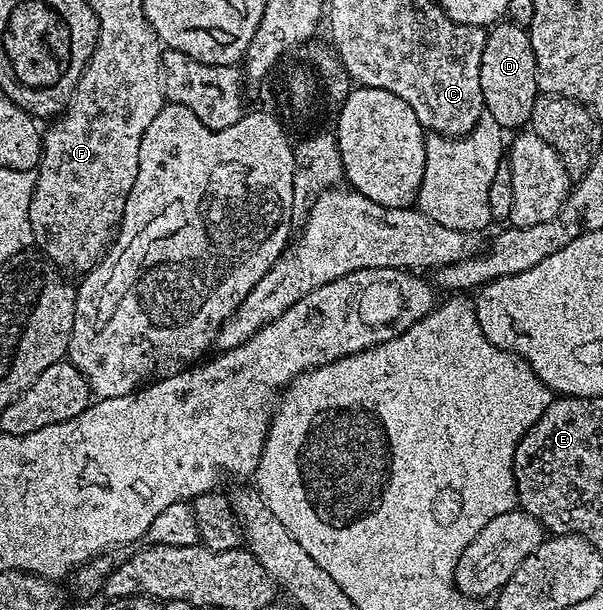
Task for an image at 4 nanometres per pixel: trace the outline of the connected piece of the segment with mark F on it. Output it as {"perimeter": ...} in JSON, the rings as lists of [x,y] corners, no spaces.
{"perimeter":[[[98,28],[98,44],[90,56],[90,61],[86,63],[86,69],[82,71],[82,76],[78,80],[78,87],[74,89],[60,115],[51,123],[55,124],[50,129],[48,127],[45,129],[42,138],[42,157],[34,177],[34,193],[32,194],[32,202],[28,206],[28,218],[32,226],[37,251],[63,273],[78,272],[77,274],[85,274],[102,259],[112,237],[115,235],[118,223],[122,221],[124,206],[128,202],[128,194],[132,190],[132,182],[136,182],[136,174],[140,166],[140,138],[144,138],[144,130],[148,130],[152,118],[156,118],[156,114],[162,109],[164,97],[162,95],[161,75],[157,75],[154,68],[142,68],[142,64],[138,64],[138,60],[146,60],[146,52],[134,52],[134,48],[130,48],[130,44],[126,44],[126,40],[110,40],[110,32],[106,32],[106,28]]]}

